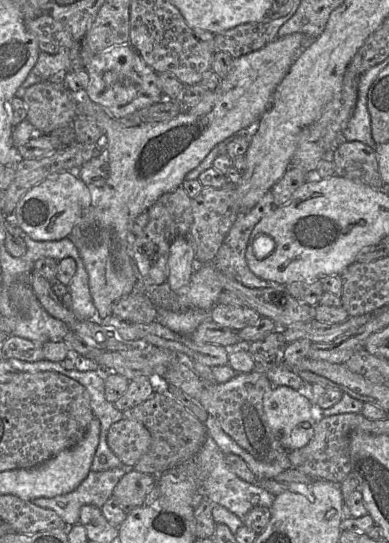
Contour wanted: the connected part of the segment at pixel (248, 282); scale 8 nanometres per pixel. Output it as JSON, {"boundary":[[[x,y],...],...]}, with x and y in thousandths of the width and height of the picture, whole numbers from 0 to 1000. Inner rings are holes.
{"boundary":[[[689,352],[643,387],[617,390],[581,433],[573,448],[594,462],[591,484],[609,503],[609,516],[640,530],[686,530],[720,525],[661,510],[640,494],[632,479],[632,459],[656,414],[707,383],[699,352]]]}

